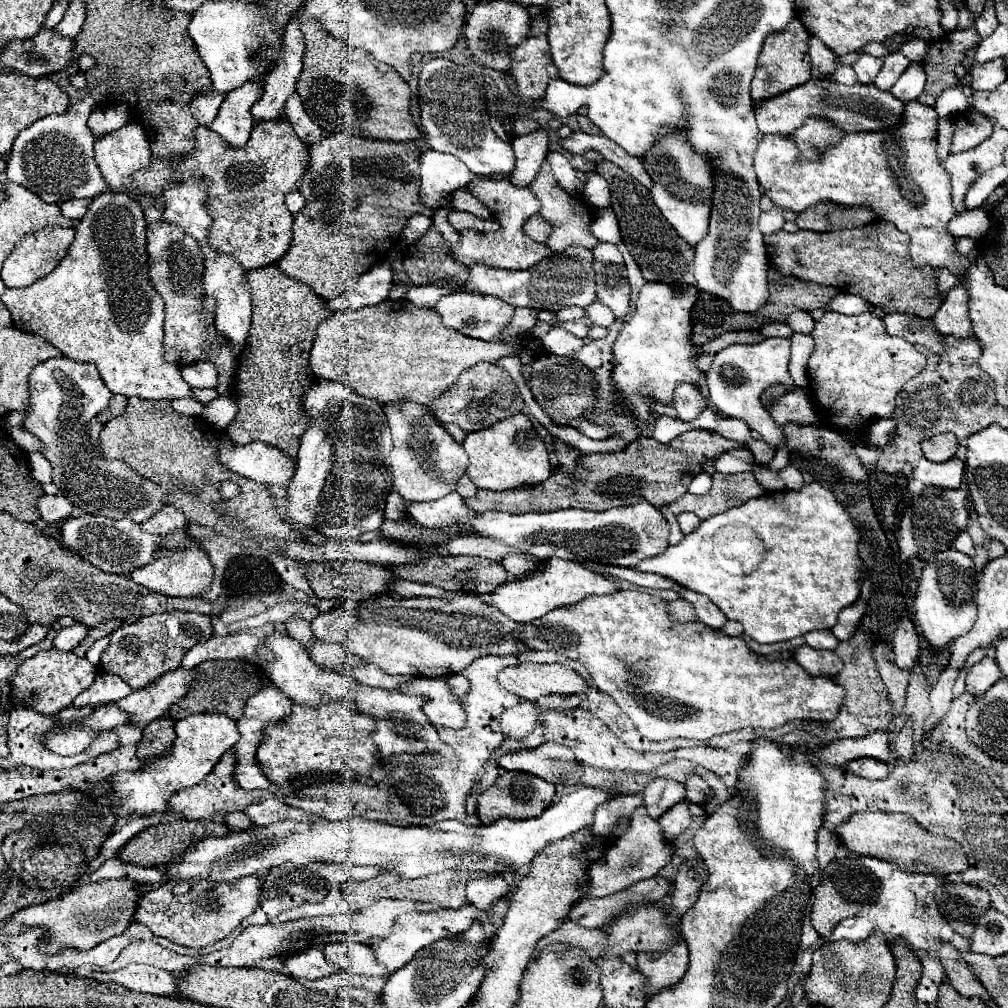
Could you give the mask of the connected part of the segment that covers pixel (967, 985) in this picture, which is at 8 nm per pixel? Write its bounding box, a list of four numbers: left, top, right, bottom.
[940,942,990,1004]

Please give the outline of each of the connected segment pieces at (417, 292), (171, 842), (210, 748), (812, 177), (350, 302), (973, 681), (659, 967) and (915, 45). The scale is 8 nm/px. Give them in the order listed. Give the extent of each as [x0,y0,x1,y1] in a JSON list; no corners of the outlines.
[[406,284,456,308],[118,820,236,866],[104,712,240,816],[754,100,966,276],[328,262,394,312],[966,656,1002,698],[638,940,688,996],[900,38,928,62]]

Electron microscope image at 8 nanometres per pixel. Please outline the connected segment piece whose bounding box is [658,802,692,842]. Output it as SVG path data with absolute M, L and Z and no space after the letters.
M678 802L658 822L660 822L660 826L664 826L666 840L672 842L678 834L682 834L692 824L692 814L688 812L688 804L686 802Z

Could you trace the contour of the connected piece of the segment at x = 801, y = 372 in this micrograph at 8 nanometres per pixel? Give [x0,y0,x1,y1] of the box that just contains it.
[790,334,814,388]

